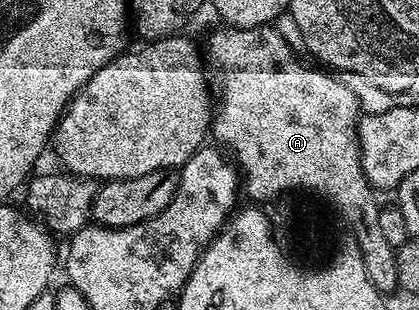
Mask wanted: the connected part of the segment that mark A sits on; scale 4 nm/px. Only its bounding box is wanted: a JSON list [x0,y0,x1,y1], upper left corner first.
[207,26,399,294]

